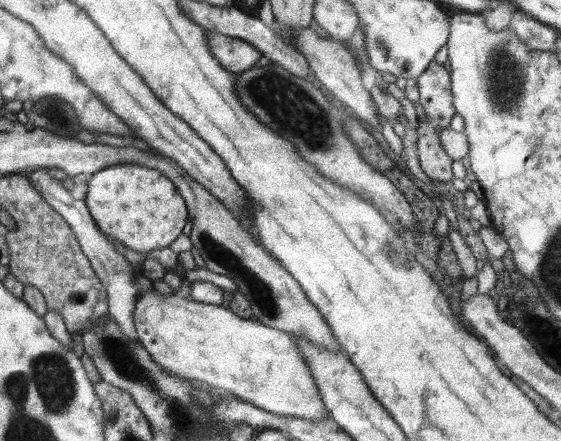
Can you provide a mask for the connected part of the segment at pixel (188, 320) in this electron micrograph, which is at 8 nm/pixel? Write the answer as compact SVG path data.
M156 289L143 291L143 295L139 295L133 313L135 330L141 345L151 359L169 375L181 376L191 383L227 392L275 415L299 417L307 419L309 423L319 423L330 417L329 410L321 400L311 368L307 366L307 360L303 358L291 334L267 327L251 318L241 318L221 305L203 303L191 298L183 299L176 292L163 295Z

